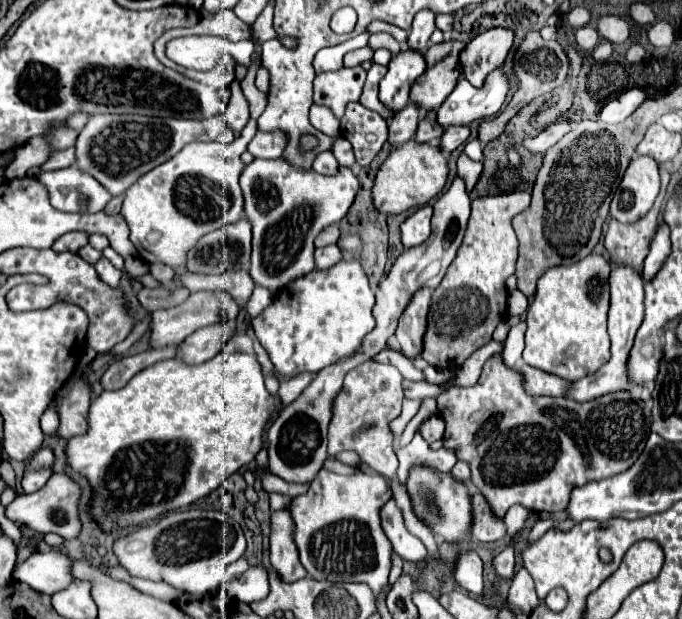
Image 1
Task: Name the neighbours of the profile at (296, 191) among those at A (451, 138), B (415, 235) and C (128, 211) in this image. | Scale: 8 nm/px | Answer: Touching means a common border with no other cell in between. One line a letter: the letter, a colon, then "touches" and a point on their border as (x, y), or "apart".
A: apart
B: apart
C: touches (241, 190)

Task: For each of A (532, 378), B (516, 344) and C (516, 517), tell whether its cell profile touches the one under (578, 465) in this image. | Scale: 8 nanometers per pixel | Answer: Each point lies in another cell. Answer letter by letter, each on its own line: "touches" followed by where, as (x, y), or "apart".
A: touches (530, 393)
B: touches (505, 362)
C: touches (514, 505)

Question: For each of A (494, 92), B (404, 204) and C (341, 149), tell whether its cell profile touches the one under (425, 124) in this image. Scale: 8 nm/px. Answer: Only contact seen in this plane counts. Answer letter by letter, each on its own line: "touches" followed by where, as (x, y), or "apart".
A: touches (438, 121)
B: touches (424, 141)
C: apart

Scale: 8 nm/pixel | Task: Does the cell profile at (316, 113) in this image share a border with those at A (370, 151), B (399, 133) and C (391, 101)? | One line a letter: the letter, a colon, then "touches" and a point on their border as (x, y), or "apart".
A: touches (339, 127)
B: apart
C: apart

